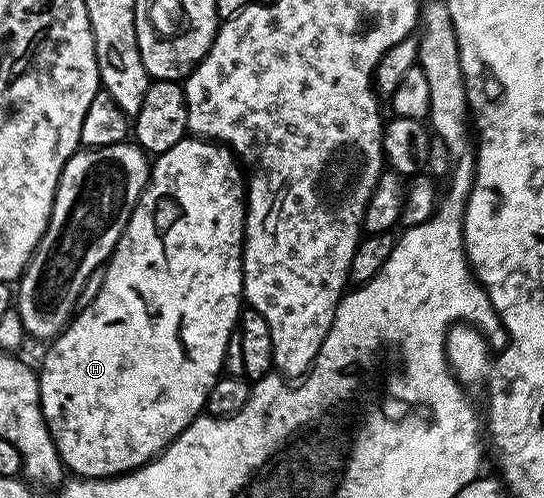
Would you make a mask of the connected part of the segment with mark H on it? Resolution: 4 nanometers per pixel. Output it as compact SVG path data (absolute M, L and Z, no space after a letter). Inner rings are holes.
M187 135L180 143L176 143L176 147L168 147L168 151L153 158L144 191L138 197L136 207L110 254L110 260L104 266L106 274L100 287L100 295L96 295L92 303L81 306L70 318L69 325L49 342L50 350L47 351L42 369L38 373L40 403L46 426L56 443L56 451L63 465L75 478L121 477L123 473L130 473L141 465L147 465L166 450L205 410L208 391L212 391L223 372L228 339L236 332L238 315L244 308L242 243L246 240L246 186L243 166L236 160L229 145Z

